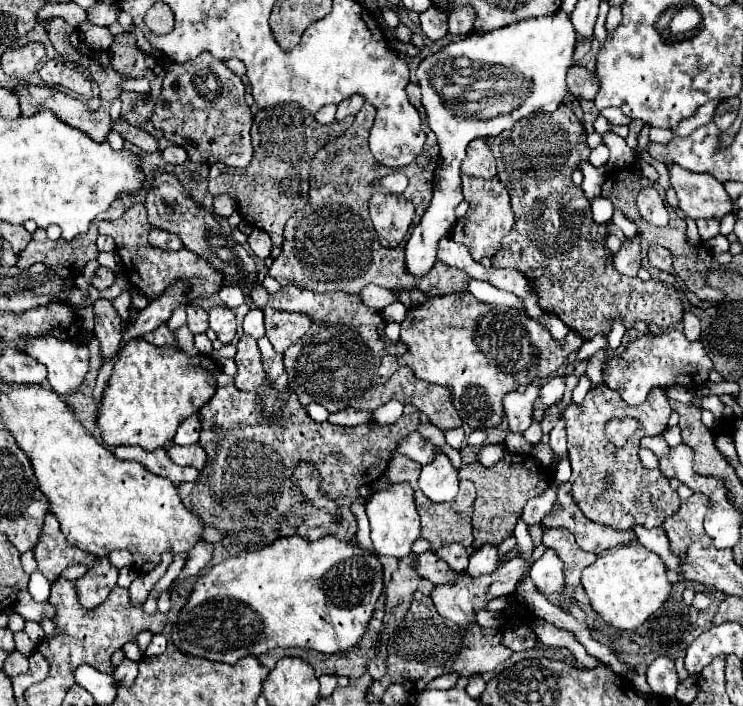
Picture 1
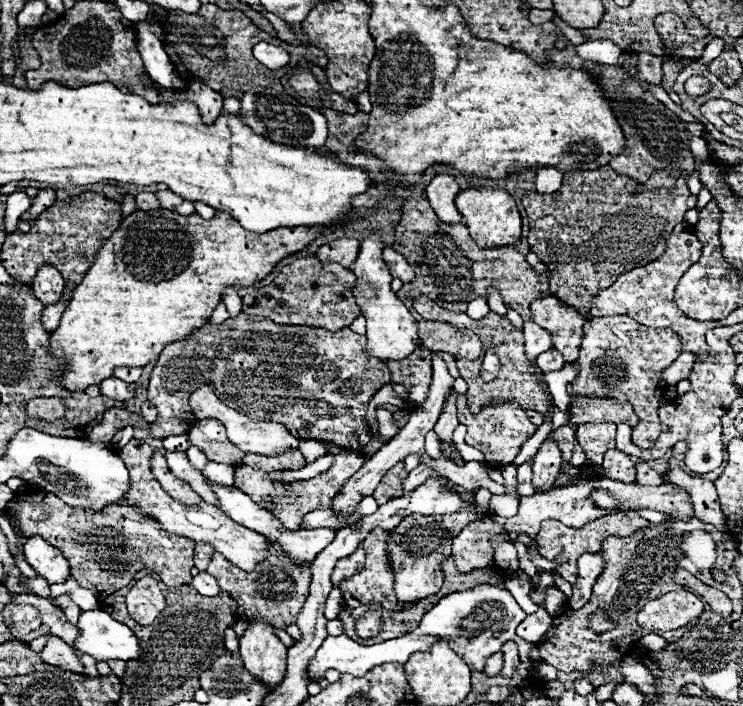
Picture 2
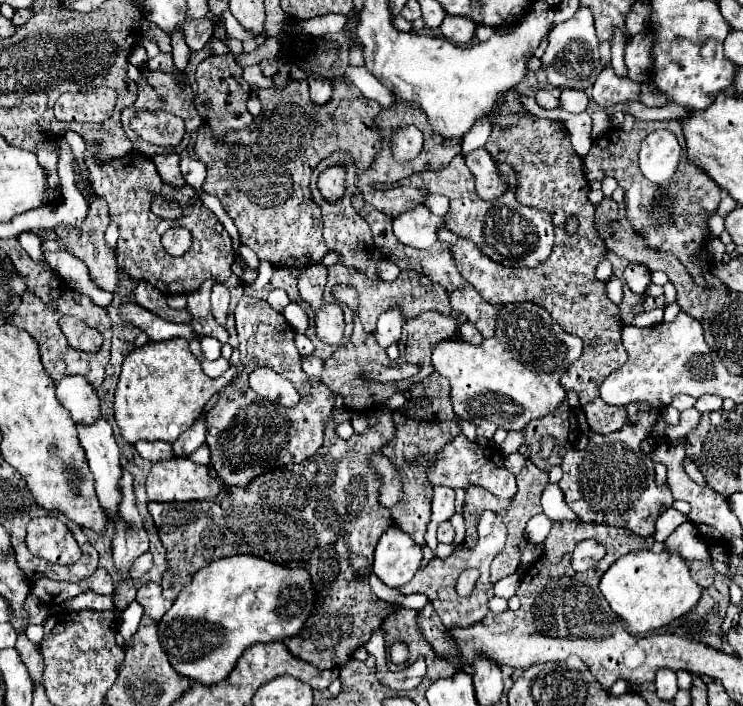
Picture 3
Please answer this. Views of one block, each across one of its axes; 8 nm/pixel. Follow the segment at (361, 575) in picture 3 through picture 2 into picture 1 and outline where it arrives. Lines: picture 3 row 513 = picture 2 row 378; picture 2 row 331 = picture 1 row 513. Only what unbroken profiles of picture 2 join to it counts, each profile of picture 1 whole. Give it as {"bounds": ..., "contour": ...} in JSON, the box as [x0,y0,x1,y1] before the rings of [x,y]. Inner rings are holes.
{"bounds":[178,336,420,554],"contour":[[[266,336],[258,338],[258,350],[260,350],[264,370],[268,374],[270,390],[274,390],[280,398],[284,398],[280,414],[274,418],[262,418],[264,398],[258,392],[238,390],[234,386],[232,378],[228,374],[220,372],[216,394],[198,412],[200,422],[202,422],[199,444],[207,453],[206,466],[200,472],[196,482],[178,486],[180,498],[182,498],[184,506],[188,506],[190,512],[198,514],[208,526],[214,526],[224,534],[224,546],[230,554],[254,552],[254,550],[270,544],[276,538],[294,536],[294,534],[300,534],[302,538],[312,538],[312,540],[326,536],[326,534],[334,534],[342,540],[350,540],[356,534],[356,518],[350,512],[350,504],[358,498],[356,488],[362,484],[374,482],[376,478],[380,478],[384,474],[398,440],[416,430],[416,426],[420,422],[418,414],[400,416],[394,424],[384,424],[384,426],[376,424],[376,422],[368,422],[362,426],[334,426],[330,422],[322,422],[322,424],[312,422],[308,418],[306,410],[298,404],[296,394],[288,390],[288,374],[282,366],[282,354],[274,352],[274,348]],[[298,460],[308,460],[318,468],[318,472],[322,476],[322,490],[334,502],[338,502],[338,506],[340,506],[338,514],[342,516],[342,522],[334,522],[334,518],[328,512],[316,510],[310,504],[306,504],[304,496],[296,488],[292,488],[290,470],[298,464]]]}

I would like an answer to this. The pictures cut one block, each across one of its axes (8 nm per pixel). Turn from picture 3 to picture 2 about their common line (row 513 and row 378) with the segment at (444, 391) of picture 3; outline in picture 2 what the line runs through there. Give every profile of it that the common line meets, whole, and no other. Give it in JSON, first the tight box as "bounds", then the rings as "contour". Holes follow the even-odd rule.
{"bounds":[384,346,432,412],"contour":[[[418,346],[410,356],[404,360],[384,360],[390,368],[392,384],[402,384],[408,388],[408,404],[414,408],[406,408],[408,412],[418,410],[430,390],[430,376],[432,376],[432,352],[424,346]]]}

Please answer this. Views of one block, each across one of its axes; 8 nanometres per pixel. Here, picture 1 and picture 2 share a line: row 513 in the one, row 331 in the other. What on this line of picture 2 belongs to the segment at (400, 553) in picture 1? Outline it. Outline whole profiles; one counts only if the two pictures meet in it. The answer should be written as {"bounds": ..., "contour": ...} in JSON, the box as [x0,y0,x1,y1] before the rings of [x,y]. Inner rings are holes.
{"bounds":[352,236,418,360],"contour":[[[368,236],[360,244],[360,254],[352,266],[352,272],[356,274],[356,284],[352,288],[352,294],[356,298],[356,304],[360,306],[360,312],[366,316],[366,350],[370,356],[376,356],[380,360],[386,358],[406,358],[410,350],[418,348],[418,322],[410,314],[410,310],[400,302],[396,292],[392,292],[390,282],[392,276],[388,274],[388,266],[382,260],[382,248],[384,244],[380,242],[378,236]]]}

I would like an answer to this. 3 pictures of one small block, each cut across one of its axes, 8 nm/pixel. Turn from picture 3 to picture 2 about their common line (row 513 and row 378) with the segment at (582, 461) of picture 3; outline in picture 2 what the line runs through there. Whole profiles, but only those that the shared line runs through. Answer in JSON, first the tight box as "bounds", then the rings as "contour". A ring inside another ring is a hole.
{"bounds":[572,316,682,448],"contour":[[[626,316],[592,318],[586,320],[582,330],[584,338],[576,358],[580,370],[572,382],[572,394],[586,398],[614,398],[616,402],[634,406],[638,424],[634,426],[632,442],[640,448],[652,448],[660,434],[660,418],[656,408],[660,406],[660,398],[664,396],[664,392],[658,390],[666,386],[662,380],[662,372],[672,366],[672,362],[682,352],[678,334],[670,328],[654,330],[642,326]]]}

